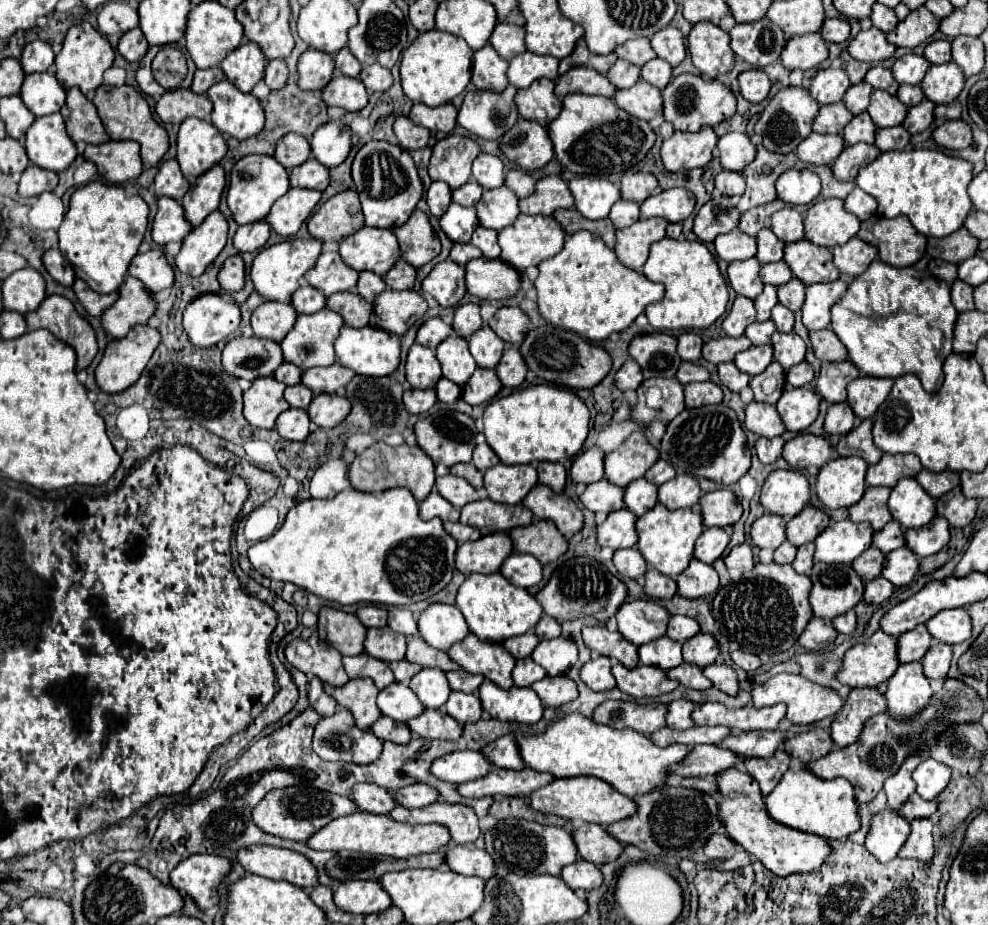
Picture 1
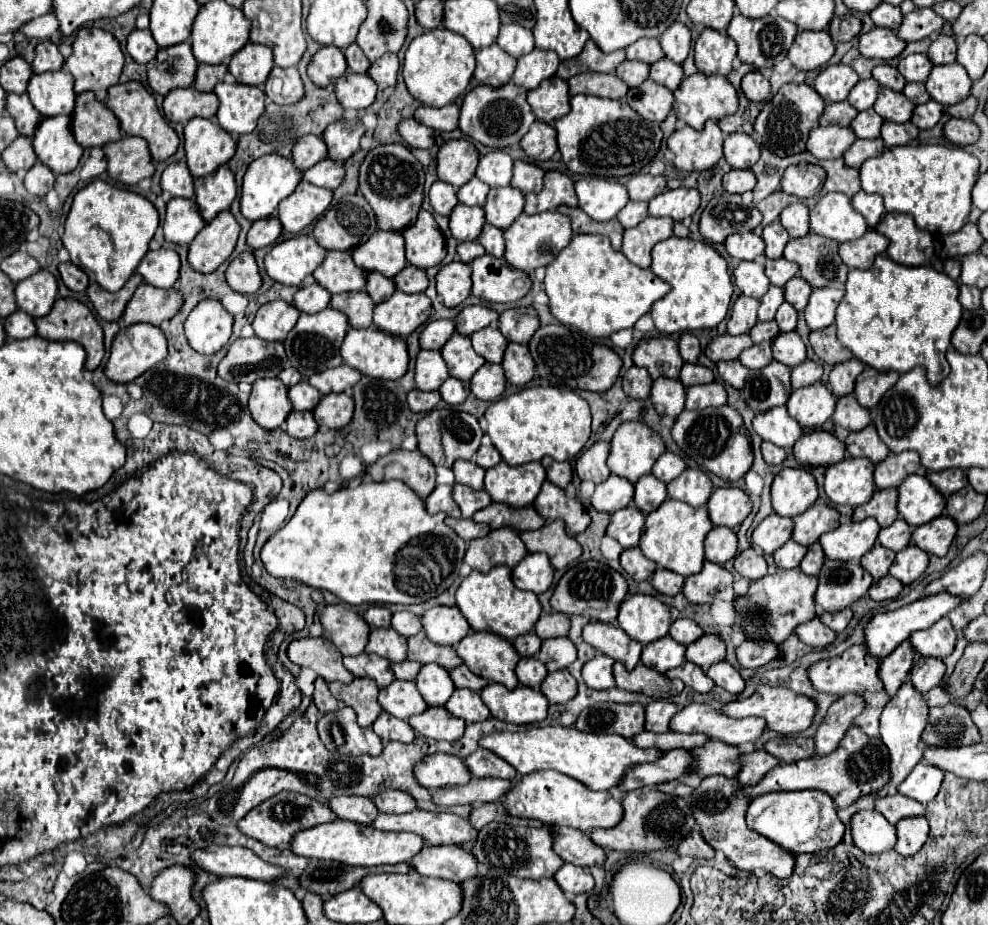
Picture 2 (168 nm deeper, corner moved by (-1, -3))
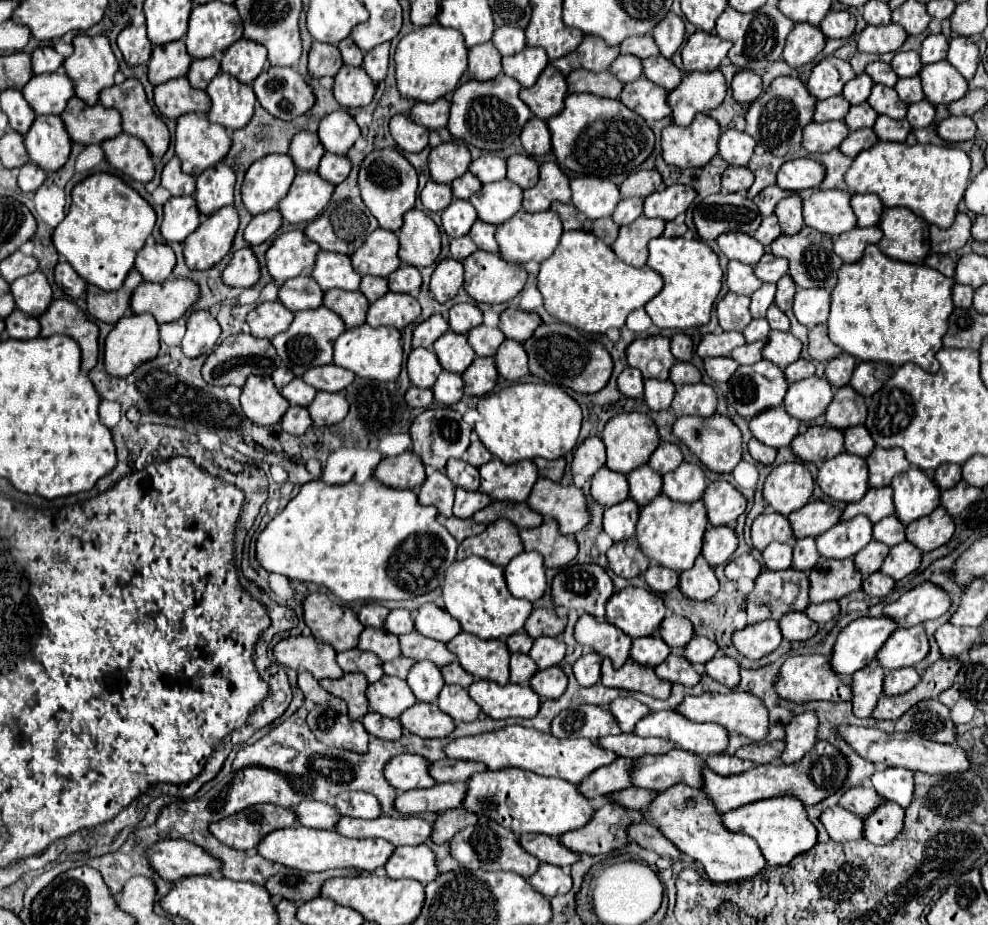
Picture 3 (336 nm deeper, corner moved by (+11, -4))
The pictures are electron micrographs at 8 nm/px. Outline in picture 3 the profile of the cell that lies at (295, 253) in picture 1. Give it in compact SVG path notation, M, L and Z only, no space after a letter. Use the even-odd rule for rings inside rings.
M287 231L275 237L267 249L267 269L277 283L285 283L315 265L319 245L303 231Z

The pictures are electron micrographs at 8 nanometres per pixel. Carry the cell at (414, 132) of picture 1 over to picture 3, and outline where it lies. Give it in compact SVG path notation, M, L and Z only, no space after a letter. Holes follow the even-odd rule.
M395 115L389 127L397 147L407 153L419 153L429 143L429 129L413 123L407 115Z

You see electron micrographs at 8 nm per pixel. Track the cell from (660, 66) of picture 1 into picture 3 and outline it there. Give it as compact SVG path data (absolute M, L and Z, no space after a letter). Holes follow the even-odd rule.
M663 55L645 59L643 61L643 75L649 81L665 87L667 91L673 91L683 79L683 73L673 65L671 59L665 59Z

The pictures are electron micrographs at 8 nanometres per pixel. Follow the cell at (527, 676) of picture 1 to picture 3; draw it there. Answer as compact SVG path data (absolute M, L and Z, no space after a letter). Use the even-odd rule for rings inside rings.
M523 653L511 655L511 683L525 685L525 683L529 683L529 679L533 677L535 671L537 671L537 665L533 663L533 659L529 655L523 655Z

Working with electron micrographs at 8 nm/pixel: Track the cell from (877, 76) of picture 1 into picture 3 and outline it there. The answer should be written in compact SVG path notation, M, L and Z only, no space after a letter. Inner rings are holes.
M883 61L869 63L867 69L865 69L865 73L871 75L875 83L885 83L885 85L889 85L889 87L893 87L897 81L881 81L881 79L899 79L899 77L895 75L895 71L891 69L891 65L889 65L889 63L883 63Z

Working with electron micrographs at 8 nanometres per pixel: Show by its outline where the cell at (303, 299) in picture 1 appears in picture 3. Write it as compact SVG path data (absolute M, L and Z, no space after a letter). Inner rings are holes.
M299 275L289 281L285 281L279 289L281 303L289 311L305 311L305 309L317 309L323 305L323 291L315 283L311 275Z

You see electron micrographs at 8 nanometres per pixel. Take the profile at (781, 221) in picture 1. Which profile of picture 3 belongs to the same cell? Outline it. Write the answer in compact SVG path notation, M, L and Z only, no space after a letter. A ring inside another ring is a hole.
M789 195L777 203L775 215L779 217L779 225L785 235L795 235L801 231L803 227L801 207L803 207L803 201L799 195Z

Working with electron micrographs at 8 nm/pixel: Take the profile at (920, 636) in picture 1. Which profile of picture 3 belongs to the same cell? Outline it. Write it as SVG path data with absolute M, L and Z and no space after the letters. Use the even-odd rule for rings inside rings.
M877 661L869 663L861 671L853 673L851 687L853 687L853 715L855 717L869 717L873 707L877 705L879 697L883 695L883 675L885 671Z

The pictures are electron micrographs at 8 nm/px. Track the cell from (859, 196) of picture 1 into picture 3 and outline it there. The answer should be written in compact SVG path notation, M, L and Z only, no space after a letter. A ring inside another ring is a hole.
M853 195L851 207L857 215L857 227L871 227L877 225L877 219L883 213L883 203L877 195Z

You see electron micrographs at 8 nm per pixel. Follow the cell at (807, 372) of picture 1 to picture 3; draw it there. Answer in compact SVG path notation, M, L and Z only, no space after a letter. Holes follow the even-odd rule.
M799 359L795 363L791 363L787 369L785 369L785 377L789 383L795 383L795 381L801 381L801 379L807 379L815 375L815 365L807 359Z

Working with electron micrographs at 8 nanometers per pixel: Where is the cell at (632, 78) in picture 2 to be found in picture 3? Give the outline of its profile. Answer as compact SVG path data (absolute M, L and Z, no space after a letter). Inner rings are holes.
M619 55L609 69L621 83L629 83L643 75L643 61L635 55Z

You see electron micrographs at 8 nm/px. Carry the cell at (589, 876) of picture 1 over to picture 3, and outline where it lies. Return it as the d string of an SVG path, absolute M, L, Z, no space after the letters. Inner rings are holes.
M541 863L539 869L527 879L535 891L539 891L543 897L555 897L565 895L571 889L571 875L555 865Z

